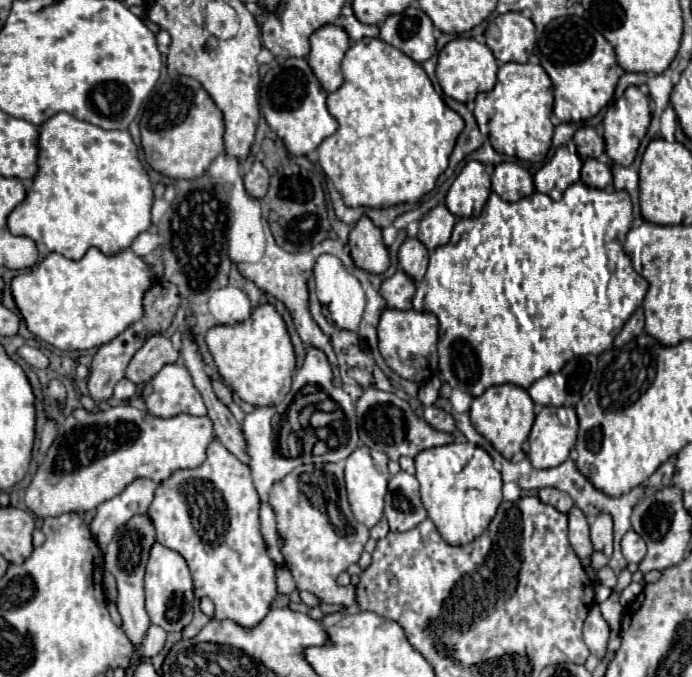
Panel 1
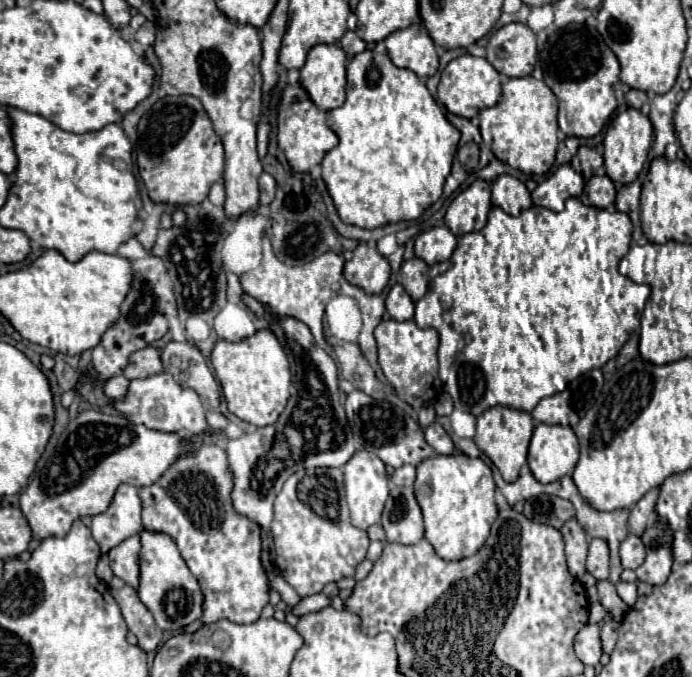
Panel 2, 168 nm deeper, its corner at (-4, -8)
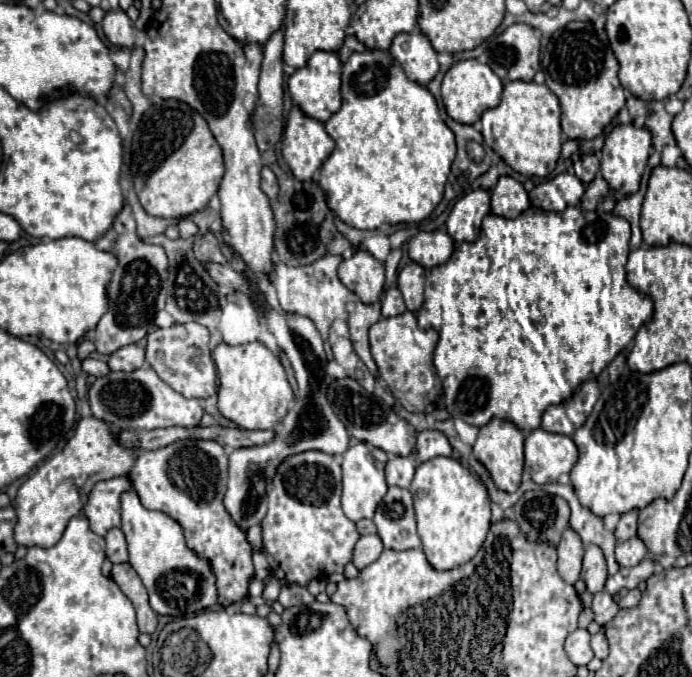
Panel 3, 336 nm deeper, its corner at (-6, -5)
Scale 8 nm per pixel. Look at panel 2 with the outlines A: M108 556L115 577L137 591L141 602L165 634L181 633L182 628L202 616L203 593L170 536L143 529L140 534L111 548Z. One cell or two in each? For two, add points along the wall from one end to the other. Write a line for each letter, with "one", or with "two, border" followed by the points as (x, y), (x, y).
A: two, border (140, 534), (139, 584), (137, 592)

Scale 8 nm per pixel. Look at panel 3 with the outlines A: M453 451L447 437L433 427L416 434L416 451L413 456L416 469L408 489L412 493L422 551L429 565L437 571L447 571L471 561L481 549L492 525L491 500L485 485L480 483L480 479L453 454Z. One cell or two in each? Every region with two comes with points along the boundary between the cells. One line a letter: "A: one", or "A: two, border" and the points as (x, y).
A: two, border (453, 455), (435, 456), (416, 464)

